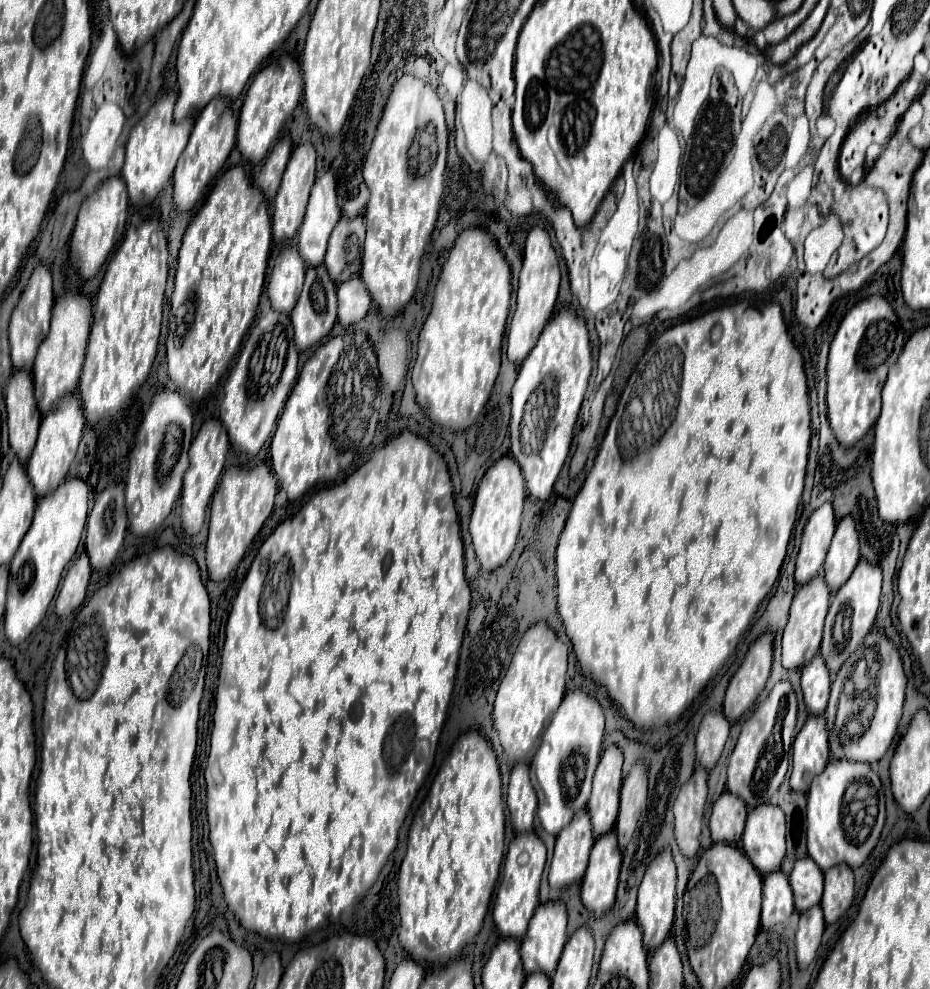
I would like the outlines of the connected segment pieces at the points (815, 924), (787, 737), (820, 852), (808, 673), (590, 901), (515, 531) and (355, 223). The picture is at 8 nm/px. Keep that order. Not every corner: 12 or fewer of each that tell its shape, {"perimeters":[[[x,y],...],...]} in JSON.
{"perimeters":[[[819,905],[805,911],[795,935],[799,969],[815,959],[823,931]],[[777,683],[745,721],[727,789],[771,803],[789,767],[797,699]],[[833,759],[807,793],[821,871],[857,869],[885,825],[879,775]],[[821,655],[801,669],[809,713],[823,715],[831,677]],[[595,841],[581,901],[595,917],[613,907],[621,851]],[[515,459],[483,475],[469,531],[495,571],[511,557],[525,497]],[[341,217],[325,267],[337,285],[359,273],[363,217]]]}

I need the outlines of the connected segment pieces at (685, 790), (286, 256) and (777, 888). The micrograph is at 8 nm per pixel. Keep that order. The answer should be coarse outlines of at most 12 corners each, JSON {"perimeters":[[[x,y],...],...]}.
{"perimeters":[[[695,767],[681,787],[675,839],[691,859],[701,847],[707,771]],[[297,247],[275,259],[267,295],[279,313],[291,313],[305,281]],[[781,871],[763,877],[761,927],[785,925],[795,911]]]}

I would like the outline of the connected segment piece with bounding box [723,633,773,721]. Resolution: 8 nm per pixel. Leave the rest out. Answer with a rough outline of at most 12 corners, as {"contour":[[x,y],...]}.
{"contour":[[773,635],[751,645],[731,677],[723,713],[737,721],[769,679]]}

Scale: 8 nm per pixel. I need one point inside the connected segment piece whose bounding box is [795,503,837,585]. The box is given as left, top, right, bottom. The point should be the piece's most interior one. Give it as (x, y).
(818, 532)

